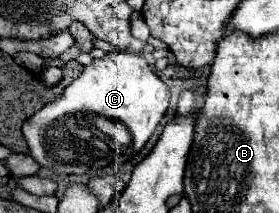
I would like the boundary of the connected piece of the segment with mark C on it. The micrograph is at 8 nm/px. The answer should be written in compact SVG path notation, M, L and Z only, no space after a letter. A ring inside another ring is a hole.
M118 50L86 66L58 98L42 106L34 116L30 116L30 120L26 120L22 132L32 158L42 168L62 176L90 174L110 164L128 162L132 156L136 156L166 114L168 102L168 86L152 72L148 62L140 58L140 54ZM98 120L122 124L130 136L130 142L120 146L120 142L100 130Z

